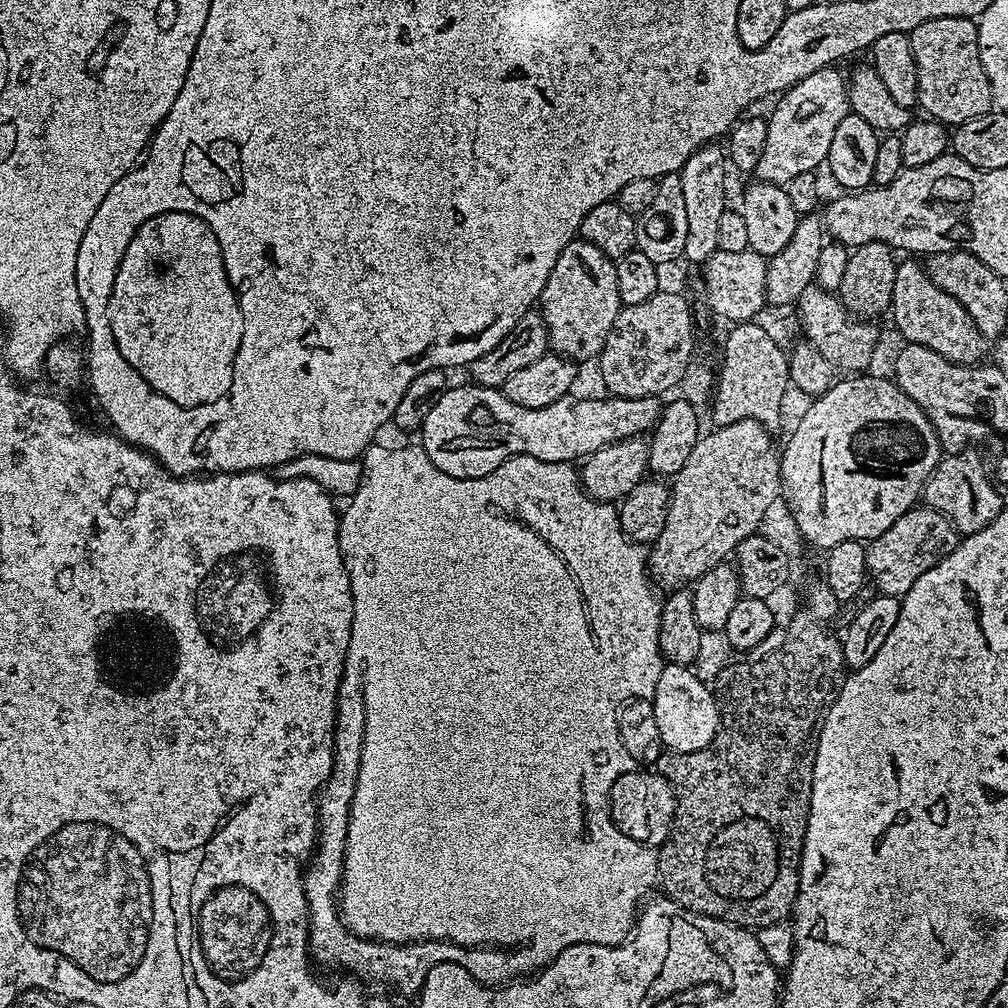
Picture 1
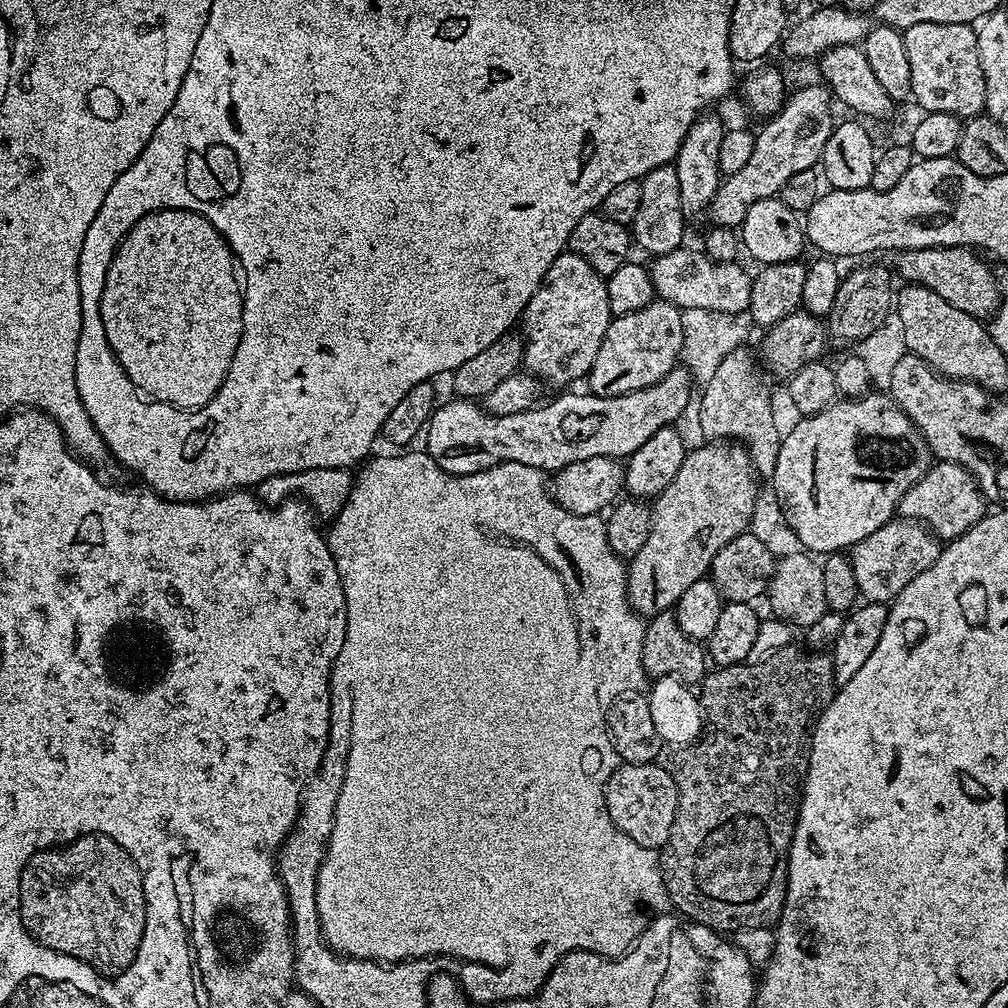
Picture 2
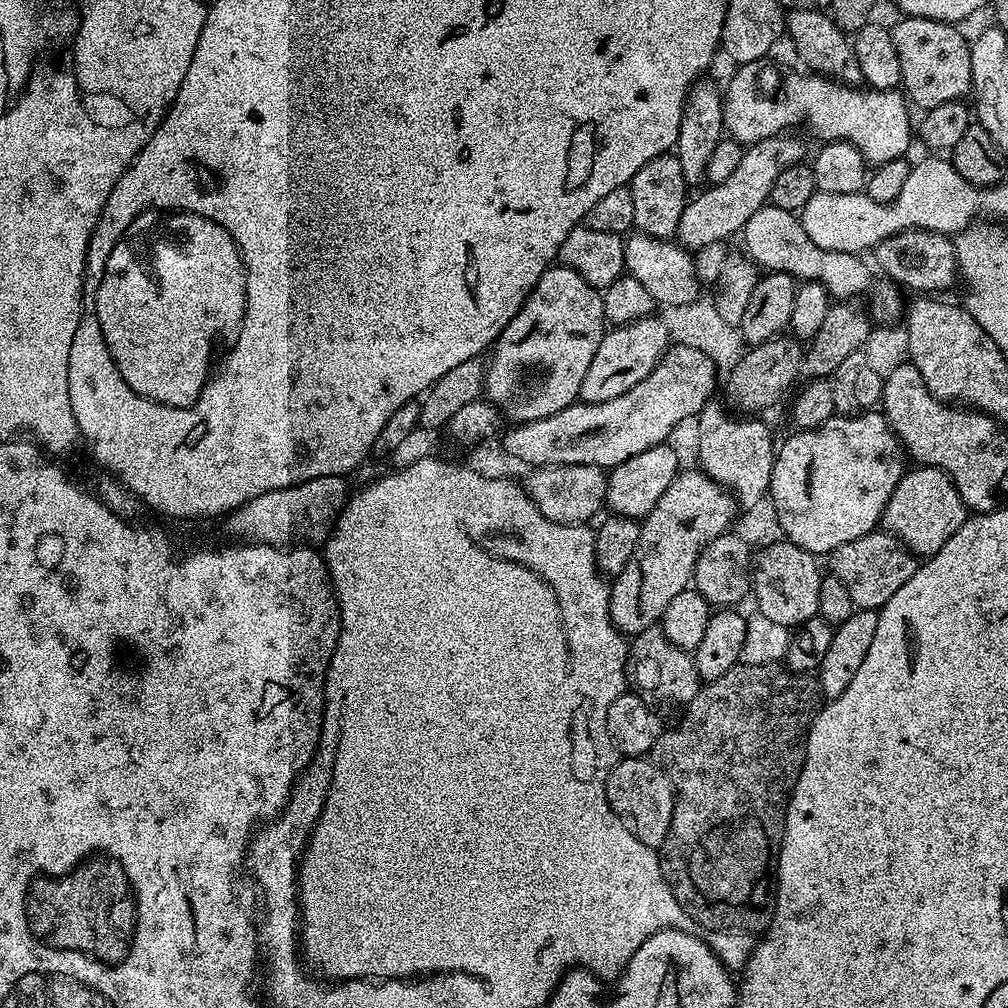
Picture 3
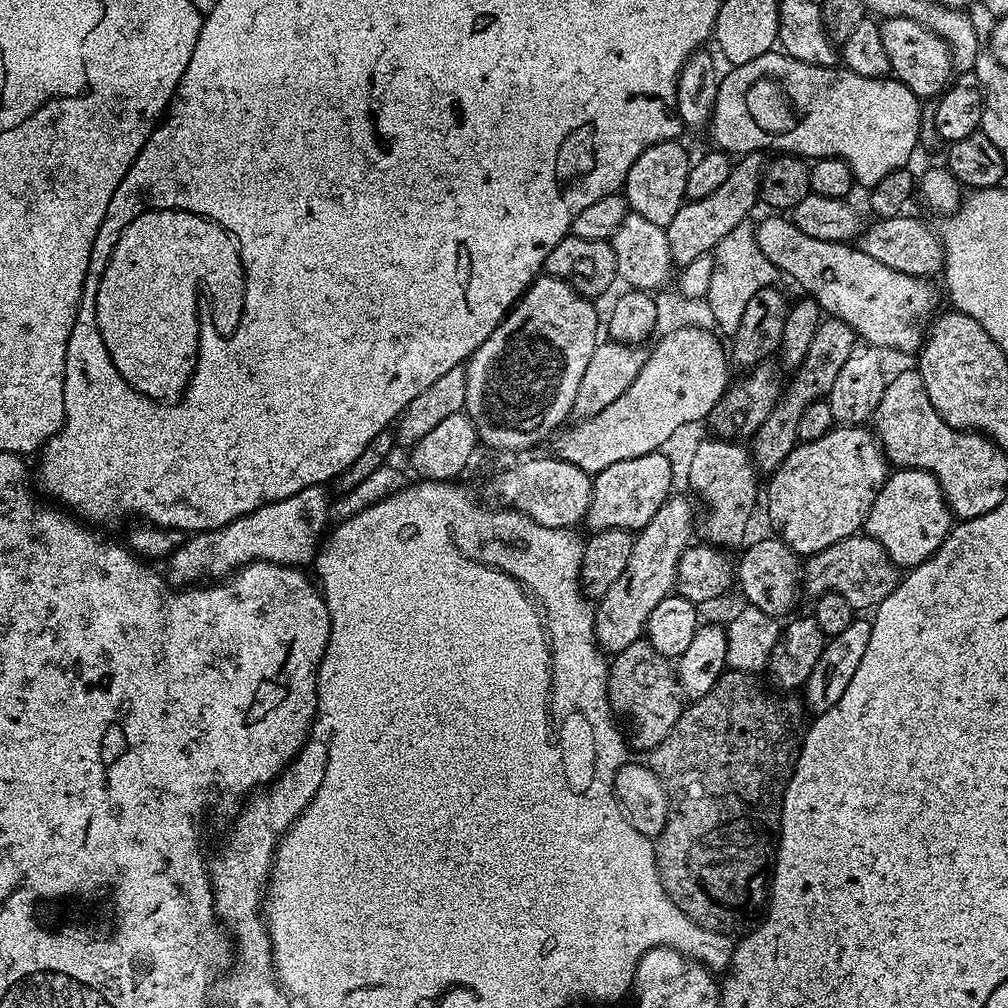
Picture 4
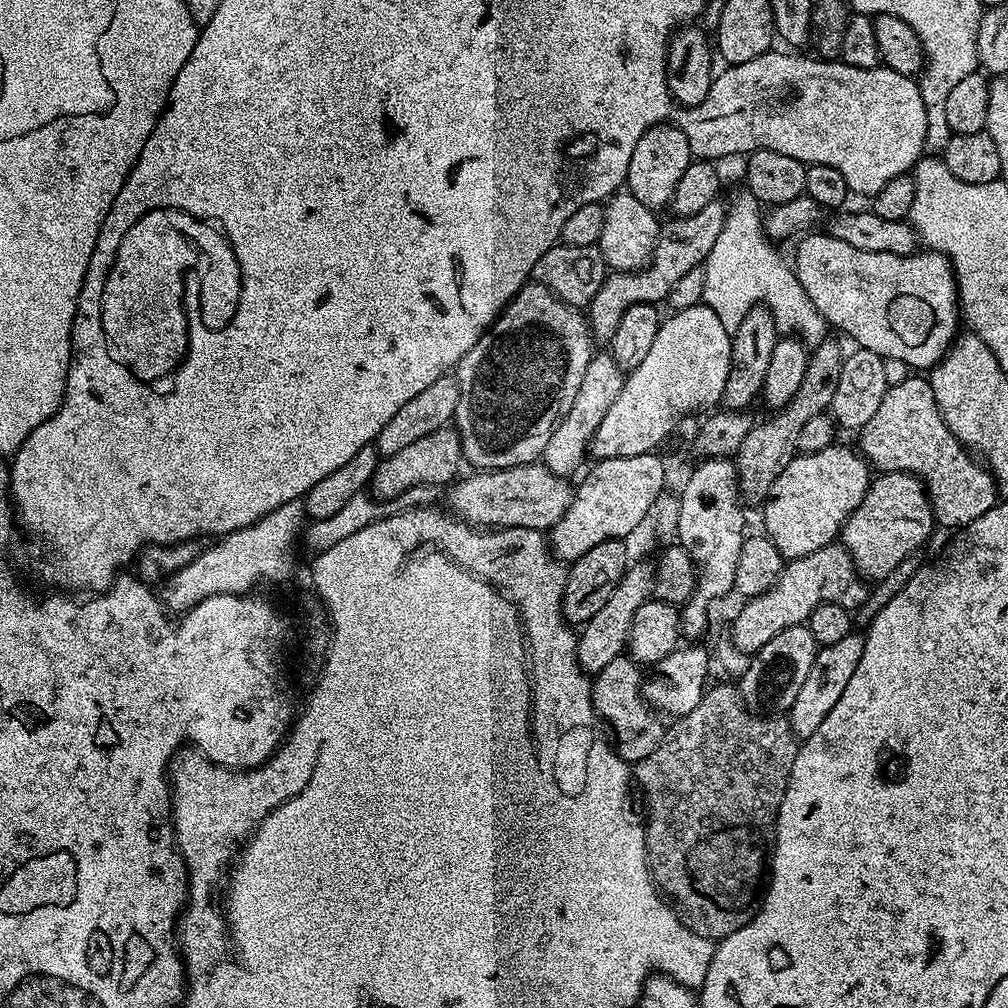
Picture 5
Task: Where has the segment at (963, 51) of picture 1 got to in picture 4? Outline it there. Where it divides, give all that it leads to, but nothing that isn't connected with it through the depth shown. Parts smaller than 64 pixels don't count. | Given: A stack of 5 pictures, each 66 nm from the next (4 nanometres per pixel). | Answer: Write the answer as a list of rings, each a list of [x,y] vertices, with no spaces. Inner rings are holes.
[[[885,16],[879,21],[879,26],[886,55],[890,58],[891,75],[909,87],[914,95],[935,97],[953,83],[954,69],[948,43],[927,28],[923,20]]]

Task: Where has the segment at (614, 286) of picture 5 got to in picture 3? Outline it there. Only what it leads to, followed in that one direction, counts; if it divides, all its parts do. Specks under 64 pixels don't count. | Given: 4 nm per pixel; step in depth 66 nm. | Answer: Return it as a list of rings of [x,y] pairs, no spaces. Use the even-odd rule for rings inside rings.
[[[783,134],[768,137],[756,144],[747,145],[742,162],[734,169],[734,174],[726,182],[705,187],[705,192],[695,193],[682,210],[676,236],[679,243],[689,250],[697,250],[714,241],[728,242],[732,235],[743,233],[746,222],[753,214],[769,203],[768,195],[778,182],[778,174],[790,166],[801,163],[804,157],[804,144],[796,134]]]

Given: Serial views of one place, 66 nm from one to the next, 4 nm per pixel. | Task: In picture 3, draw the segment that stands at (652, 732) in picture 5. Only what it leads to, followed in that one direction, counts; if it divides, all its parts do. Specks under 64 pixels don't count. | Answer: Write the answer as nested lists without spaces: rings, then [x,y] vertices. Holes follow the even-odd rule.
[[[663,627],[647,628],[631,637],[628,649],[627,679],[636,683],[640,696],[649,701],[677,700],[680,706],[687,706],[702,687],[702,681],[693,653],[684,652],[670,638],[666,638]]]

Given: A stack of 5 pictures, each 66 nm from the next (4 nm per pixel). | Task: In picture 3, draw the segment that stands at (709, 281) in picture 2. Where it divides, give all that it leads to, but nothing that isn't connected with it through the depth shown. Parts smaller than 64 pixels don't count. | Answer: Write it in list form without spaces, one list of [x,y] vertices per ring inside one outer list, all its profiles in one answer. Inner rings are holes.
[[[643,234],[629,235],[624,242],[624,267],[627,275],[646,286],[657,305],[680,306],[701,299],[702,283],[696,276],[693,253],[672,240],[659,240]]]

